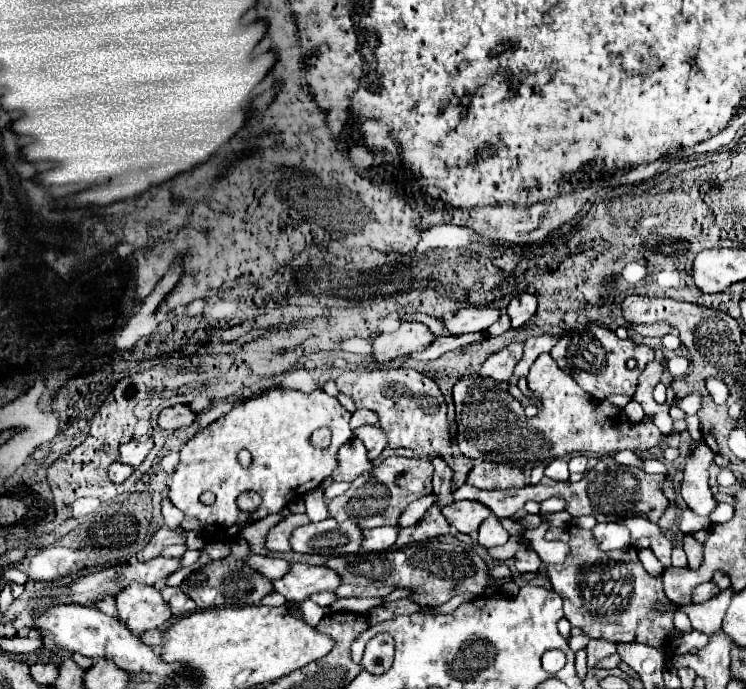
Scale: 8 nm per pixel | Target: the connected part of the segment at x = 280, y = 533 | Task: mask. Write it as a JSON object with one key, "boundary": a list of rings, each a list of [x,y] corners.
{"boundary":[[[290,514],[286,520],[282,520],[278,526],[274,526],[268,532],[266,538],[266,548],[268,550],[278,550],[278,552],[288,552],[290,550],[290,536],[298,526],[308,524],[308,516],[306,514]]]}

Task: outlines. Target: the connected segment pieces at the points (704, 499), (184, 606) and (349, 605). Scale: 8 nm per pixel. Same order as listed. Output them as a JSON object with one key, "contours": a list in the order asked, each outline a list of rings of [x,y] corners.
{"contours":[[[[700,442],[692,452],[692,456],[686,458],[684,482],[680,494],[686,506],[700,516],[708,516],[718,504],[712,498],[710,484],[708,484],[708,464],[712,460],[714,460],[714,452],[710,452],[710,448],[704,442]]],[[[164,586],[162,590],[162,596],[164,600],[168,602],[170,610],[174,612],[174,616],[184,616],[184,614],[190,614],[194,612],[198,606],[194,604],[194,600],[190,596],[186,596],[180,588],[172,588],[172,586]]],[[[340,598],[336,600],[330,608],[334,612],[340,612],[340,610],[350,610],[350,612],[358,612],[358,614],[366,614],[368,610],[376,608],[376,606],[382,606],[384,604],[384,598]]]]}

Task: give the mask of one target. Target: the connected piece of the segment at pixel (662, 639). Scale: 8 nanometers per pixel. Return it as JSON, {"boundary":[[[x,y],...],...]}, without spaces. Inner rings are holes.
{"boundary":[[[564,524],[560,527],[550,527],[546,532],[545,539],[548,541],[562,540],[568,542],[572,546],[572,554],[568,564],[548,564],[546,572],[548,578],[552,582],[552,588],[558,596],[562,596],[564,600],[564,618],[574,626],[580,628],[586,636],[590,638],[598,638],[598,640],[606,640],[612,644],[620,644],[620,642],[642,642],[654,648],[666,648],[668,642],[668,634],[672,632],[672,616],[676,610],[676,604],[672,604],[670,600],[666,600],[664,590],[662,590],[662,580],[660,578],[652,578],[644,568],[642,562],[638,560],[638,550],[634,546],[628,548],[620,548],[620,550],[610,550],[604,552],[598,548],[596,540],[592,540],[592,532],[590,530],[582,530],[576,524]],[[656,602],[668,602],[672,606],[670,612],[660,614],[654,612],[654,604]]]}

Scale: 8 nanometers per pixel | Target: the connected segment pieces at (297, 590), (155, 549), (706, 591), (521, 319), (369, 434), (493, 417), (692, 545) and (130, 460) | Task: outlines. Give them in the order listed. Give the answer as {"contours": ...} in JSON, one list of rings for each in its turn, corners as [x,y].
{"contours":[[[[292,564],[290,570],[272,582],[274,592],[282,594],[288,602],[304,602],[312,594],[322,590],[336,590],[340,586],[338,574],[330,572],[324,566],[308,566],[308,564]]],[[[162,526],[162,528],[152,536],[152,540],[146,544],[146,548],[136,554],[136,558],[138,558],[138,560],[156,558],[156,556],[160,556],[160,552],[162,552],[166,546],[172,546],[172,544],[186,544],[186,536],[174,532],[174,530],[168,528],[168,526]]],[[[704,582],[704,584],[700,584],[698,588],[694,588],[694,592],[692,592],[692,602],[694,602],[694,604],[706,602],[706,600],[710,600],[712,596],[716,596],[718,592],[720,592],[720,588],[718,588],[714,582]]],[[[528,292],[516,294],[506,308],[506,314],[510,316],[510,328],[520,328],[524,322],[528,322],[534,316],[536,306],[538,306],[536,296]]],[[[362,426],[362,428],[356,428],[352,434],[354,438],[362,440],[370,460],[376,460],[380,452],[386,448],[386,434],[382,434],[378,426]]],[[[550,354],[538,356],[526,380],[534,398],[542,402],[542,410],[534,418],[526,418],[524,406],[500,390],[500,384],[492,378],[468,374],[454,384],[456,440],[466,458],[524,466],[530,462],[550,462],[574,452],[594,456],[608,456],[620,450],[644,452],[666,440],[666,434],[662,434],[654,424],[632,424],[622,408],[586,394],[570,374],[556,366]]],[[[686,536],[684,538],[684,552],[686,552],[686,556],[688,556],[688,566],[690,566],[690,570],[696,570],[700,564],[702,564],[702,544],[700,542],[696,542],[694,538],[690,538],[690,536]]],[[[148,434],[142,438],[132,438],[130,442],[120,444],[120,462],[126,462],[136,468],[148,456],[152,446],[154,446],[154,442],[152,442],[152,436],[148,436]]]]}

